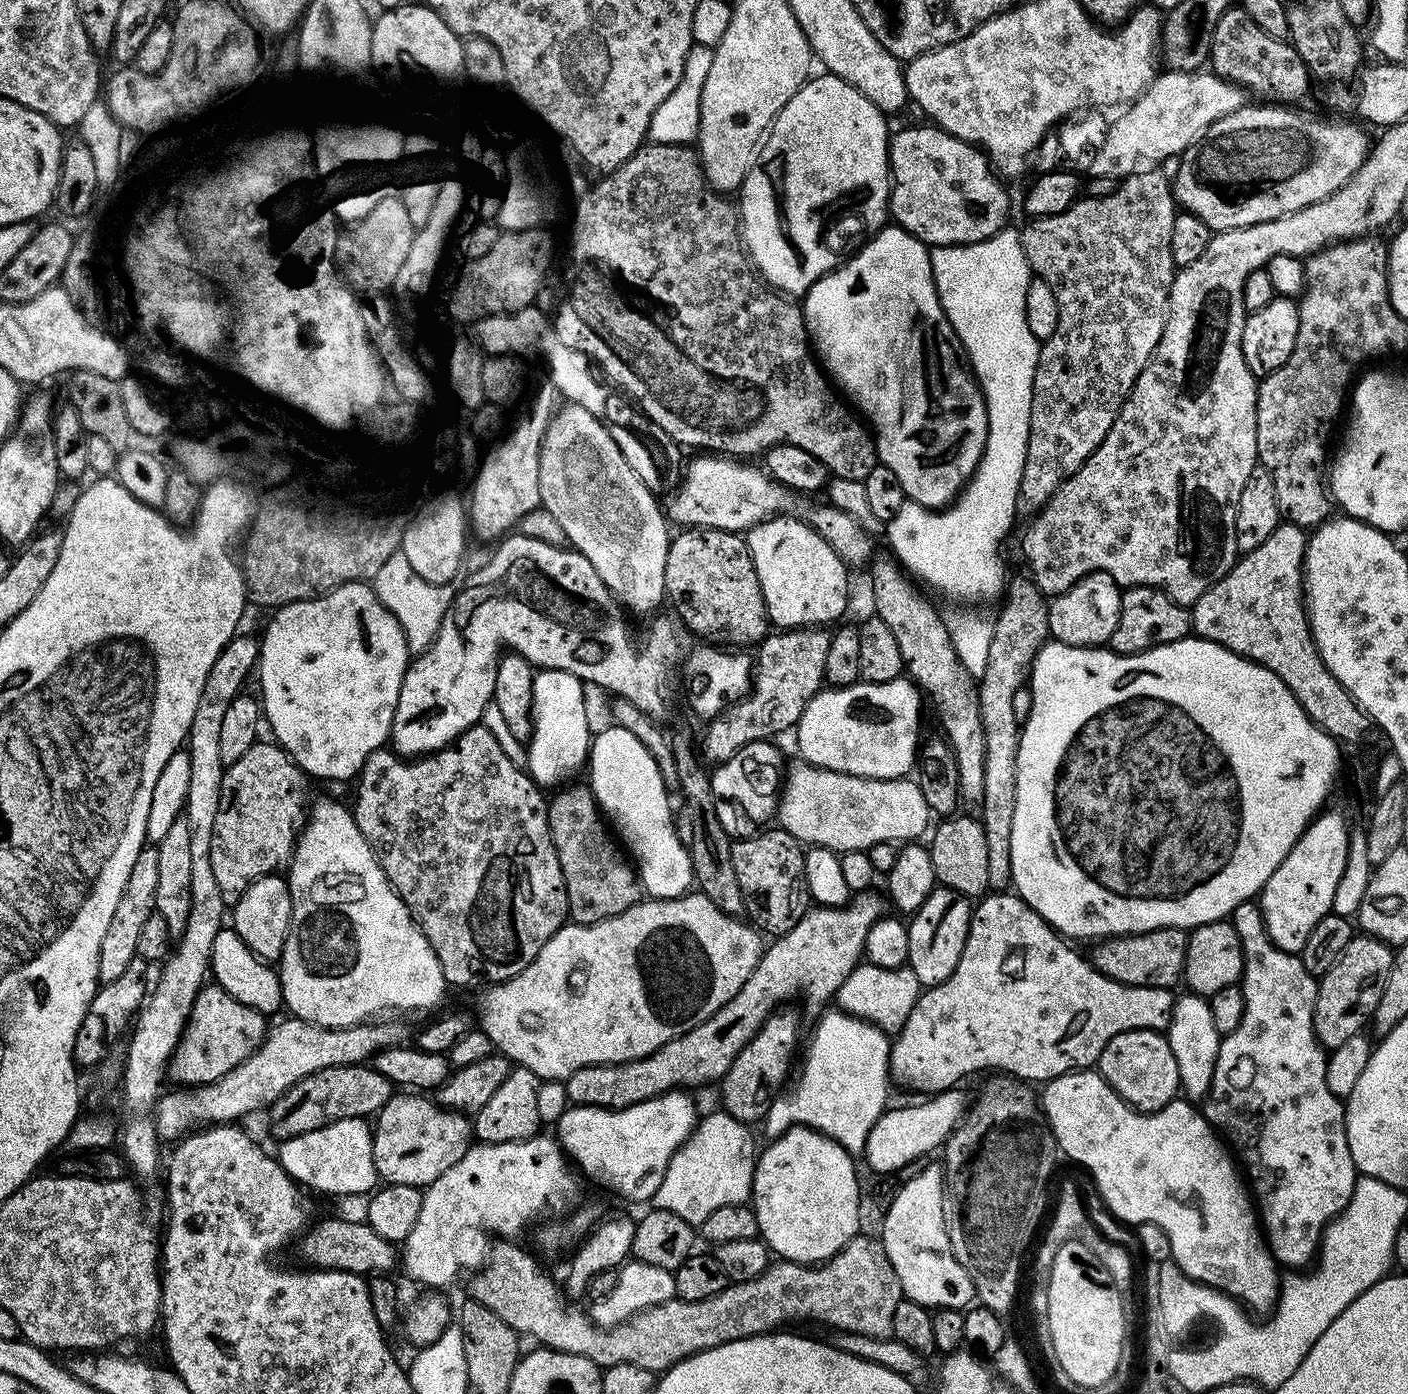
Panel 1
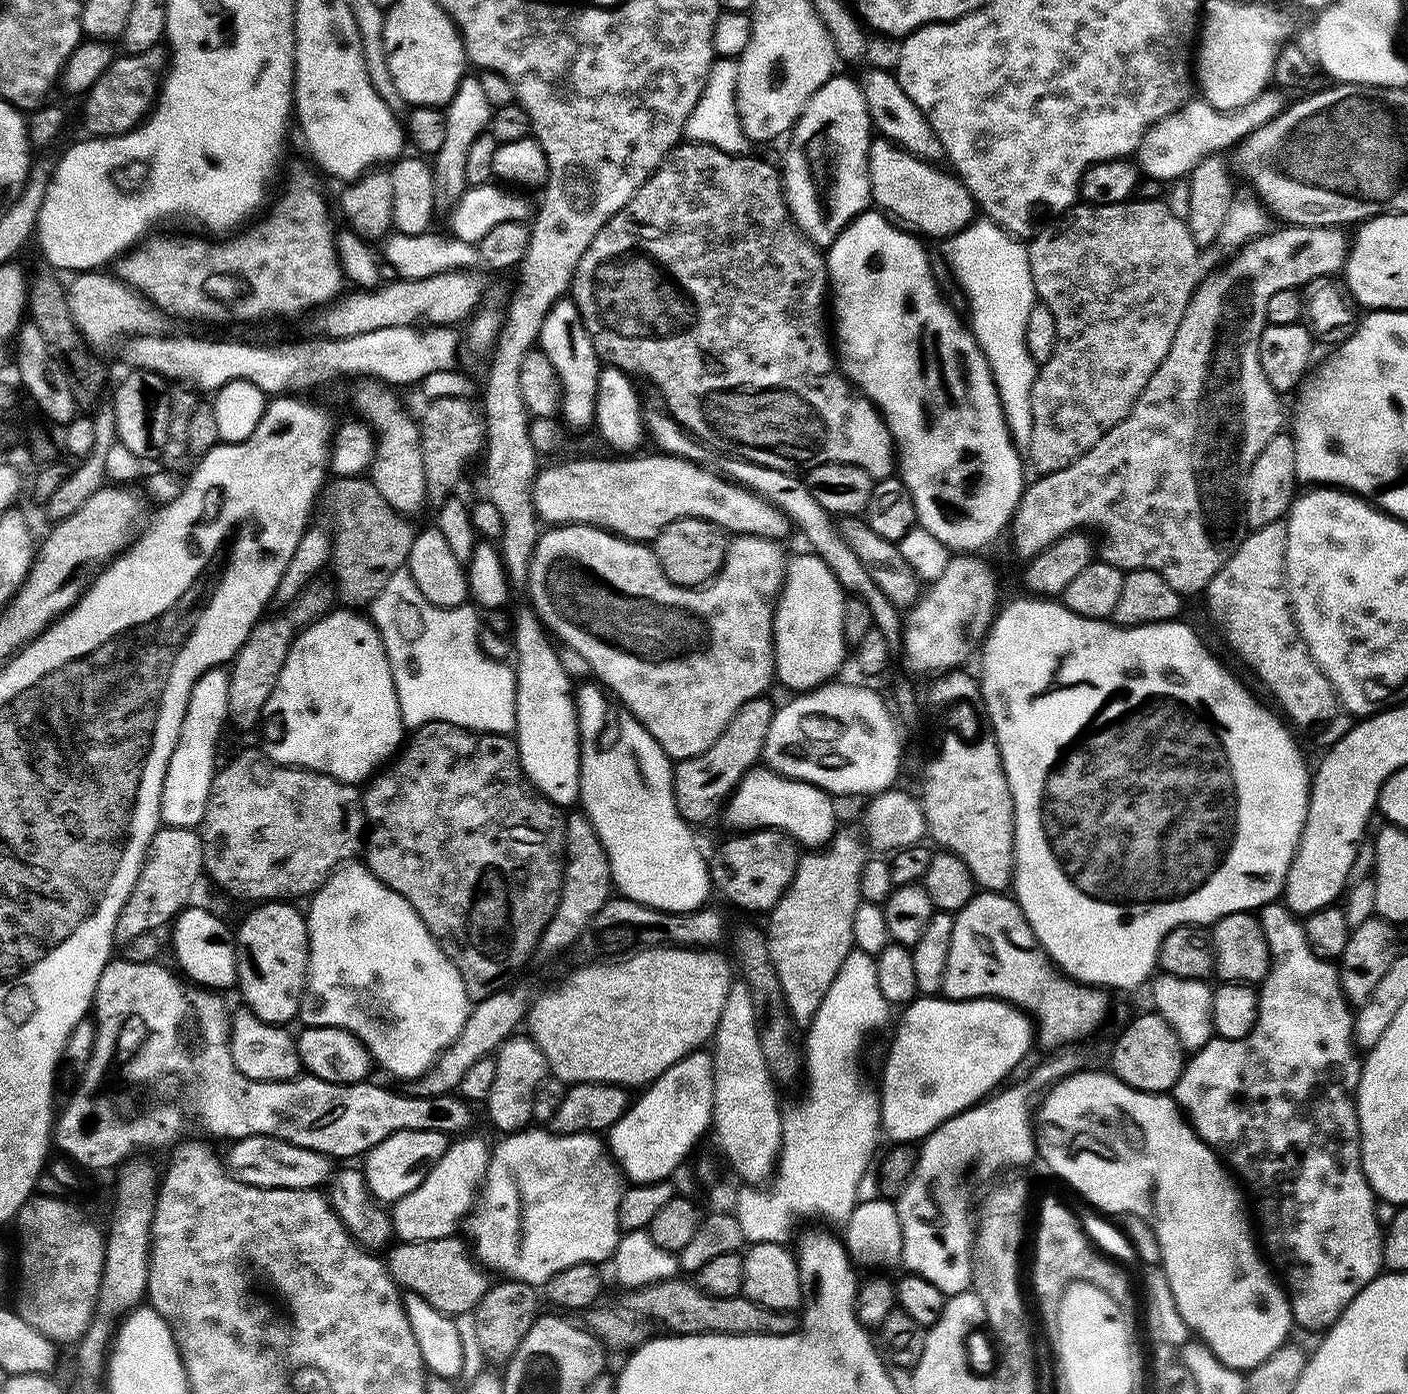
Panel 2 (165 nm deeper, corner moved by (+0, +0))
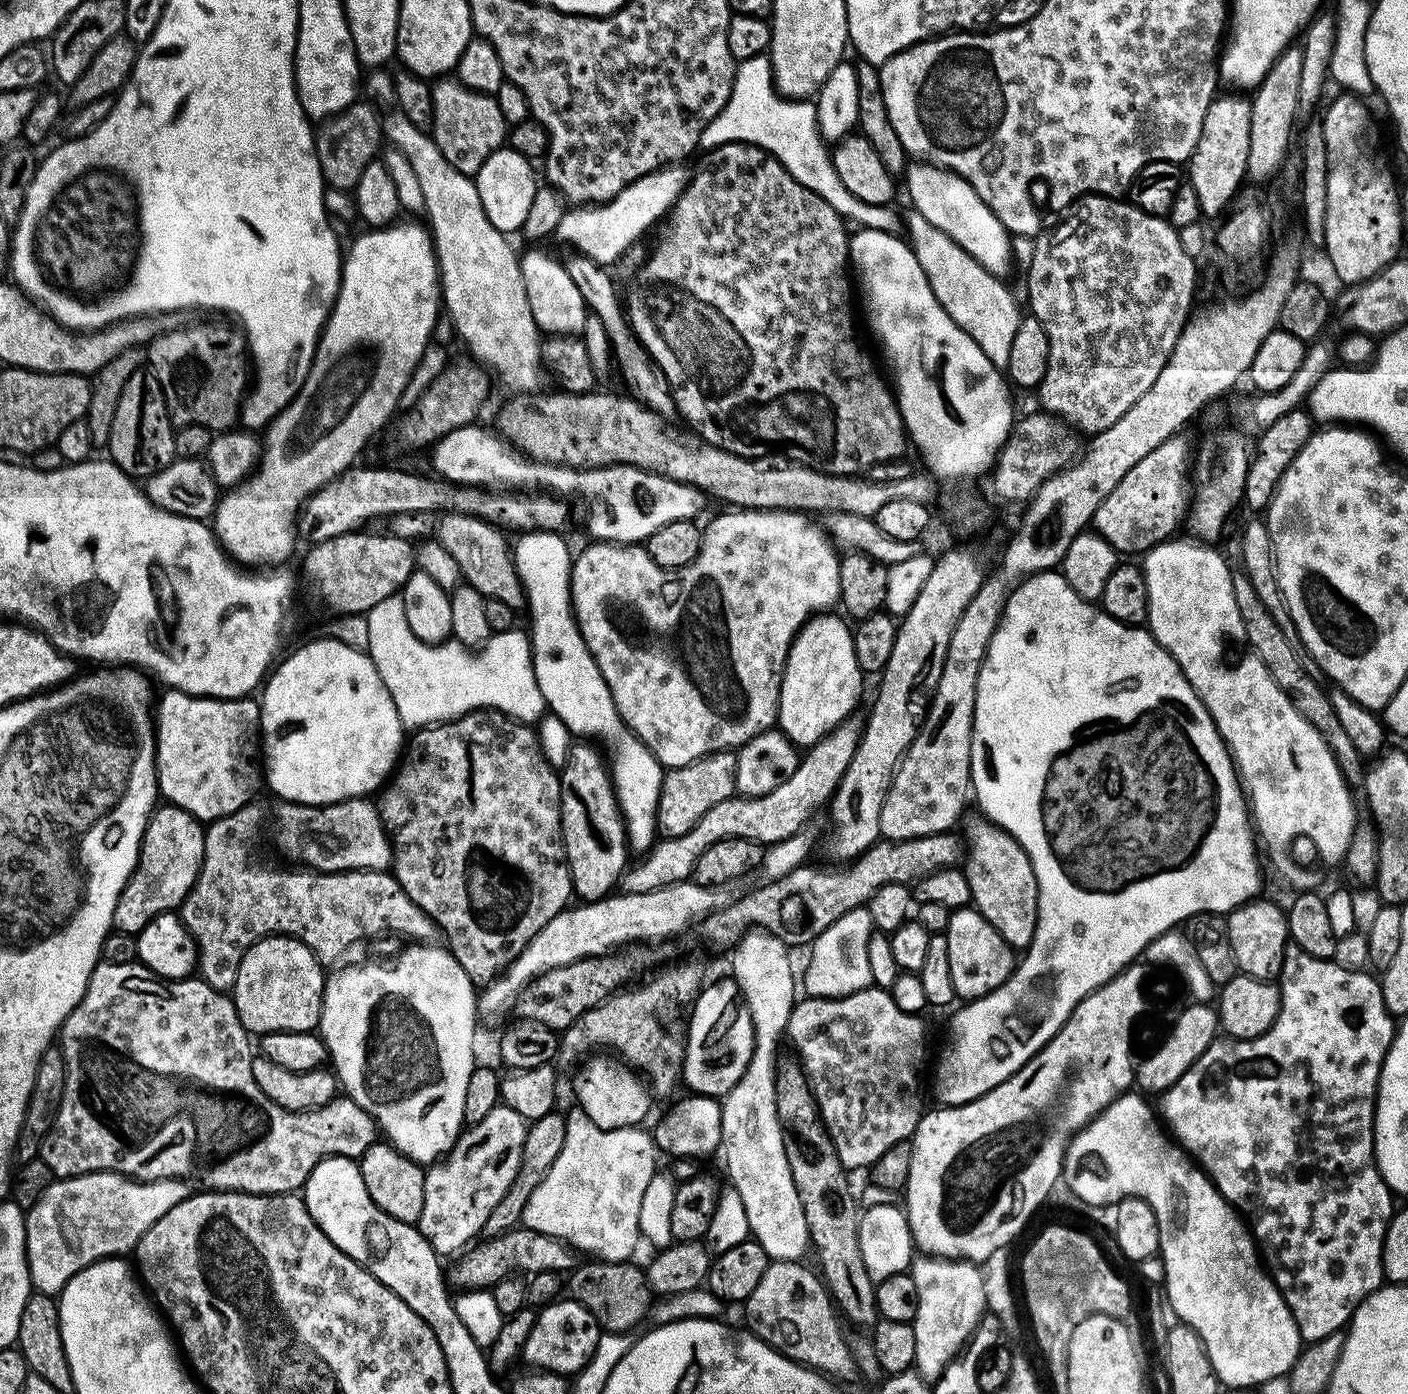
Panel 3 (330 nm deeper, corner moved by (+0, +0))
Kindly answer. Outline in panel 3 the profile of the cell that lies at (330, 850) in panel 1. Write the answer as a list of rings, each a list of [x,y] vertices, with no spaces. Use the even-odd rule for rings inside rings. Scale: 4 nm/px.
[[[412,942],[407,945],[409,948],[396,960],[393,968],[379,968],[376,964],[356,964],[353,968],[337,967],[336,973],[329,975],[324,982],[324,1004],[320,1008],[320,1022],[318,1025],[318,1035],[328,1047],[331,1067],[338,1081],[339,1087],[346,1091],[347,1099],[358,1102],[366,1114],[370,1114],[376,1120],[377,1129],[386,1135],[387,1143],[397,1148],[403,1156],[413,1160],[415,1164],[421,1166],[431,1165],[447,1156],[451,1148],[456,1145],[456,1140],[465,1127],[464,1103],[468,1097],[468,1087],[472,1072],[468,1068],[468,1051],[477,1050],[476,1028],[478,1021],[476,1018],[476,998],[478,995],[477,985],[472,983],[466,970],[458,966],[458,962],[448,951],[447,947],[432,948],[428,942]]]

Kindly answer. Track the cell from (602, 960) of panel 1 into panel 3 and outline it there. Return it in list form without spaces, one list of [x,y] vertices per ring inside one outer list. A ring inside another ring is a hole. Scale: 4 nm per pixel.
[[[596,1056],[593,1060],[586,1061],[584,1065],[581,1063],[575,1069],[575,1072],[577,1071],[576,1100],[580,1103],[577,1104],[579,1111],[586,1113],[590,1122],[594,1122],[594,1126],[602,1126],[602,1130],[618,1130],[643,1125],[645,1123],[643,1120],[647,1118],[648,1111],[654,1103],[654,1097],[647,1083],[623,1059],[608,1056]]]

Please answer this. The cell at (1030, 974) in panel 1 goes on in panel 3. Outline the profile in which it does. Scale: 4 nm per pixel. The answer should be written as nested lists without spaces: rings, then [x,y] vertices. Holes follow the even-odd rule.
[[[975,907],[955,909],[949,918],[946,935],[950,954],[950,979],[954,982],[957,997],[975,998],[990,994],[1005,984],[1018,963],[1013,948],[1005,942],[1002,934],[998,934],[998,930],[994,930],[994,926],[990,926],[990,922],[986,922],[986,918],[982,918]]]

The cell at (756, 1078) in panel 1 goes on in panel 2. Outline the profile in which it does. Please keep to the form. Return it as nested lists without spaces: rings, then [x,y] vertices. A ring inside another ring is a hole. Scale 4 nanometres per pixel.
[[[837,831],[827,847],[805,851],[797,859],[796,873],[790,886],[782,894],[780,901],[772,907],[772,911],[767,917],[769,920],[766,935],[770,962],[778,974],[778,982],[782,986],[782,994],[786,998],[788,1013],[792,1015],[792,1023],[800,1030],[807,1030],[811,1026],[815,1012],[825,998],[827,990],[830,989],[831,982],[854,949],[852,940],[854,916],[862,903],[858,890],[858,878],[861,877],[862,866],[866,859],[865,841],[862,839],[861,833],[856,832]]]

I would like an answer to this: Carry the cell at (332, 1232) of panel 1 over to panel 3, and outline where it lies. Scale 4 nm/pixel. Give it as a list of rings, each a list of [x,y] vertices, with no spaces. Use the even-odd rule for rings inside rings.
[[[517,1226],[492,1239],[481,1239],[475,1246],[469,1247],[456,1262],[457,1264],[452,1269],[450,1267],[447,1269],[446,1276],[453,1285],[457,1284],[457,1289],[488,1290],[491,1289],[492,1285],[497,1284],[503,1276],[516,1273],[571,1273],[572,1269],[577,1267],[578,1253],[564,1240],[554,1238],[550,1234],[542,1234],[523,1226]]]

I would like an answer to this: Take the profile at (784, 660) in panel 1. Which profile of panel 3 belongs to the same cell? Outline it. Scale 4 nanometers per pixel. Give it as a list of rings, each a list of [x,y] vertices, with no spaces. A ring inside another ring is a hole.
[[[725,750],[709,752],[701,760],[690,762],[681,768],[665,771],[664,781],[660,787],[658,810],[656,811],[656,831],[661,837],[681,836],[710,810],[736,792],[736,752]]]

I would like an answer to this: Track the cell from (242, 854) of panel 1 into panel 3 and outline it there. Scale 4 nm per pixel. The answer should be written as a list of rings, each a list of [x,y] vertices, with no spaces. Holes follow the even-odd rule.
[[[357,798],[354,800],[340,800],[336,804],[294,804],[291,802],[277,803],[276,808],[276,848],[285,856],[285,861],[296,866],[303,866],[312,869],[313,872],[388,872],[392,866],[392,842],[388,838],[388,831],[384,828],[384,823],[380,817],[379,807],[375,803],[371,804],[371,799]]]

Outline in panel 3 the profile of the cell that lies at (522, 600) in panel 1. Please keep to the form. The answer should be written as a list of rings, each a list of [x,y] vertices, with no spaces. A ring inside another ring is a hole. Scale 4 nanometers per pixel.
[[[724,510],[721,516],[716,516],[709,522],[708,528],[703,529],[700,538],[700,553],[694,558],[694,562],[690,562],[685,568],[671,569],[658,566],[650,558],[647,547],[637,546],[636,544],[617,544],[592,542],[588,549],[581,556],[577,555],[572,561],[572,610],[576,613],[576,622],[580,625],[580,633],[586,642],[586,646],[590,650],[590,654],[594,658],[594,662],[598,666],[598,670],[602,674],[602,678],[606,682],[606,686],[610,690],[610,694],[614,698],[614,706],[618,710],[618,714],[626,722],[626,726],[631,732],[639,738],[654,754],[654,758],[665,769],[681,768],[695,760],[701,760],[707,756],[709,752],[722,752],[725,750],[739,749],[740,745],[748,744],[755,736],[761,736],[762,733],[769,731],[777,723],[776,712],[780,709],[780,677],[784,674],[784,660],[788,657],[788,647],[792,645],[792,639],[799,632],[809,618],[816,614],[824,614],[829,611],[831,604],[835,605],[840,599],[840,587],[838,586],[838,570],[840,569],[840,556],[831,539],[826,535],[825,529],[819,528],[811,515],[805,514],[800,510]]]

